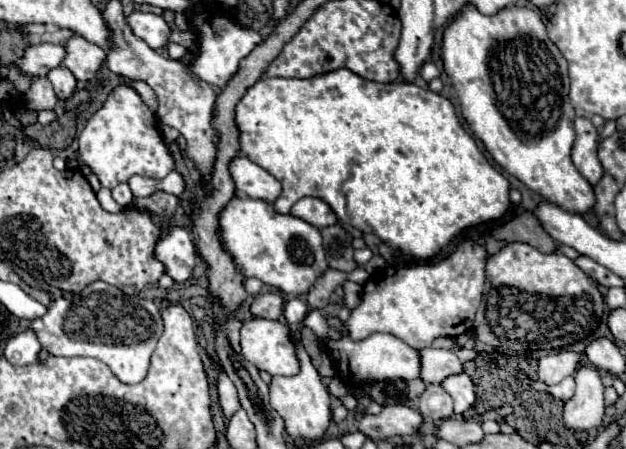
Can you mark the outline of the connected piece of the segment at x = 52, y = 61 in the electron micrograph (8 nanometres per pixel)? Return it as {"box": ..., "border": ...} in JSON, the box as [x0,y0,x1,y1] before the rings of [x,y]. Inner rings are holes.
{"box":[17,44,65,76],"border":[[[37,44],[37,46],[29,46],[25,50],[25,56],[17,62],[17,66],[21,68],[23,74],[29,76],[45,76],[49,70],[57,68],[63,64],[65,58],[65,48],[57,46],[57,44]]]}

